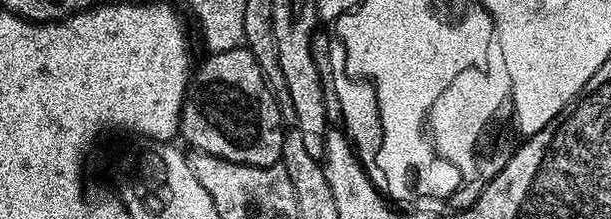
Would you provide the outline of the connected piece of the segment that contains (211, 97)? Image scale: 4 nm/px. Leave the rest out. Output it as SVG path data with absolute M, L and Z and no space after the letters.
M240 45L229 49L228 51L216 51L206 56L208 59L203 64L194 68L193 74L187 85L187 92L183 94L183 108L179 114L179 130L182 138L187 138L188 148L204 151L210 155L216 155L222 159L228 159L234 163L247 163L251 167L274 167L280 162L283 154L283 137L285 127L282 127L283 115L279 112L279 107L275 104L275 95L267 88L268 76L261 69L261 65L257 65L257 61L253 57L253 53L245 45Z

